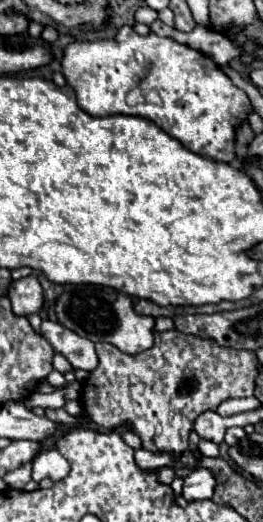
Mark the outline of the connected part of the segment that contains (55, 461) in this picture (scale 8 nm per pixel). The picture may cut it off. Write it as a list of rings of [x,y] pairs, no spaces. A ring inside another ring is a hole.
[[[47,450],[41,452],[33,462],[33,480],[41,482],[43,478],[51,478],[53,482],[65,478],[69,474],[69,462],[57,452]]]

